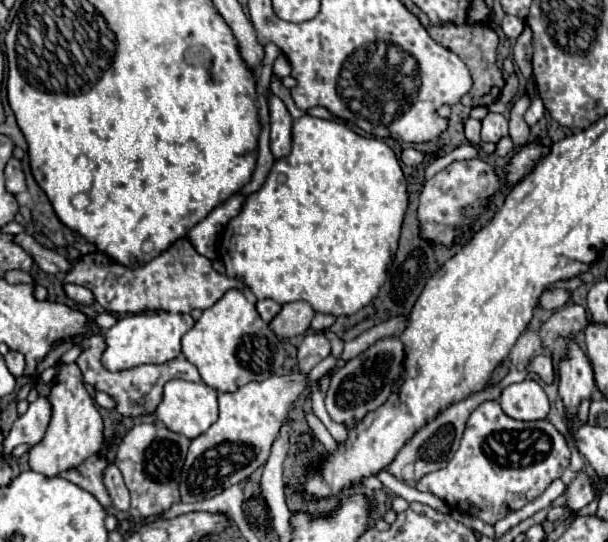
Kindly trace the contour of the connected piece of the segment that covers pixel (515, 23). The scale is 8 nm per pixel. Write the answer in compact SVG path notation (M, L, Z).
M505 16L501 28L507 38L519 38L519 34L523 32L523 20L519 20L517 16Z

